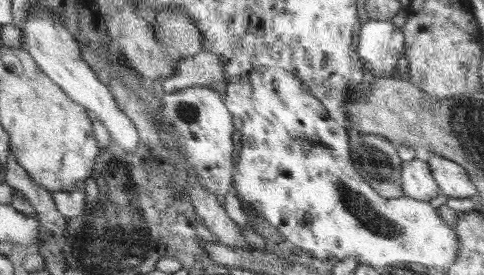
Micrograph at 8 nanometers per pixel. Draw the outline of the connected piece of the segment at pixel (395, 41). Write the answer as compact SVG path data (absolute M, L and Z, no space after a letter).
M370 19L359 25L358 49L375 77L396 76L397 60L404 54L405 37L390 19Z

